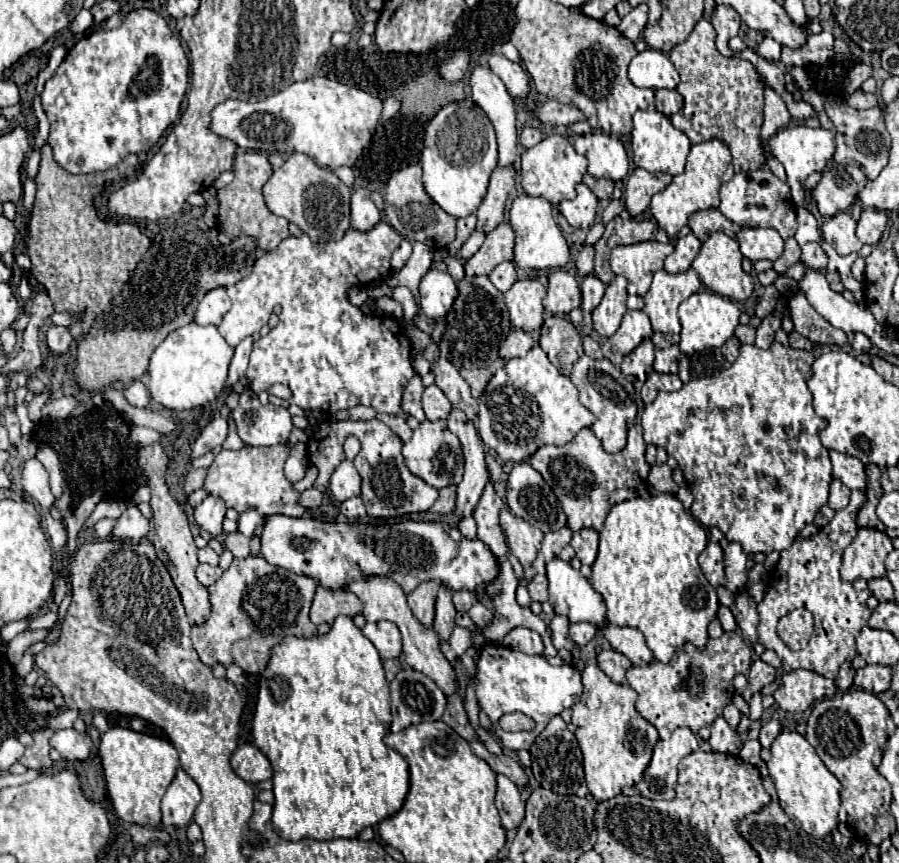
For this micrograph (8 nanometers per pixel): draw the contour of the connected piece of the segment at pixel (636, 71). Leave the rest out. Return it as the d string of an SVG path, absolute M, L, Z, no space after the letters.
M645 48L631 60L629 80L639 88L673 90L679 84L679 74L663 52L655 48Z

